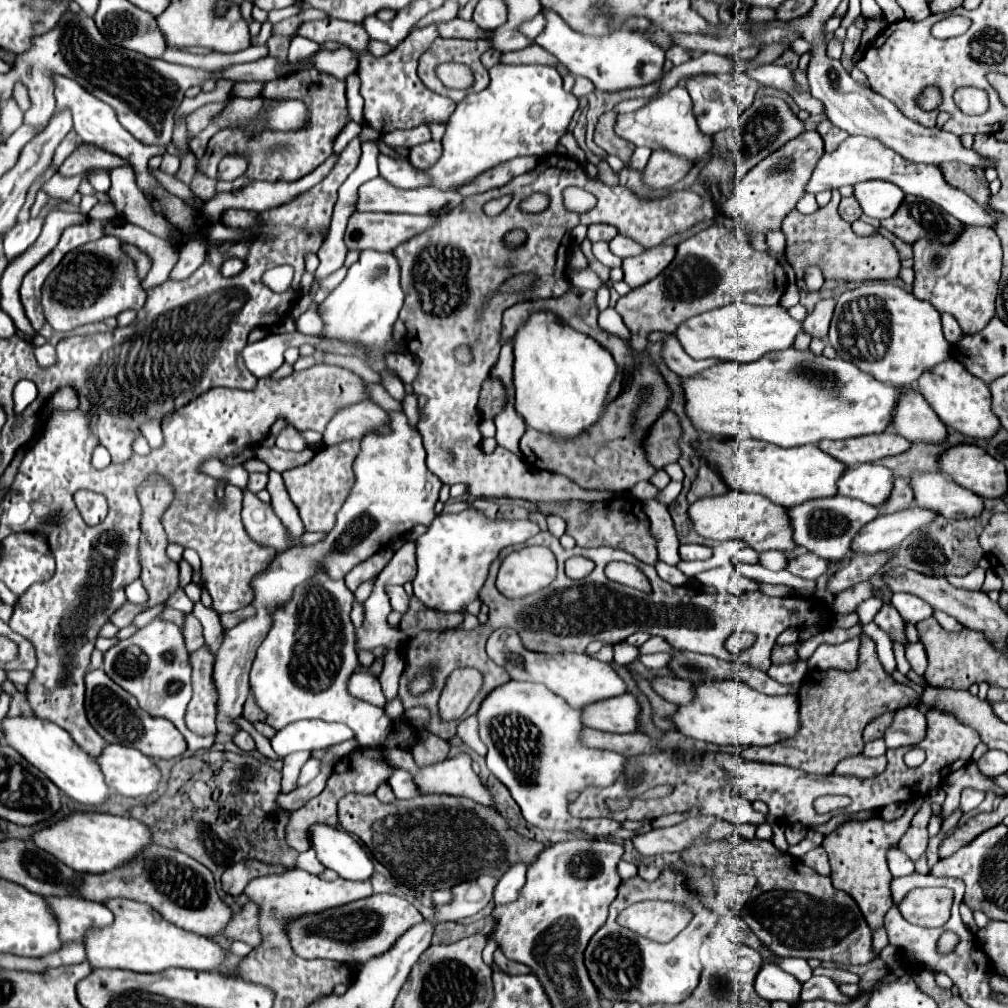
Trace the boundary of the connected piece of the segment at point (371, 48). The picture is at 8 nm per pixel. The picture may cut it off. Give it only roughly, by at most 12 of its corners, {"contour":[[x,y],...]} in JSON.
{"contour":[[369,41],[367,53],[383,57],[393,47],[383,41]]}

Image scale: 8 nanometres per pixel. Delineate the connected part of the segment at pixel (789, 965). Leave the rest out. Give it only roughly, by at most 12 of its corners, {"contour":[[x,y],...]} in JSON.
{"contour":[[769,957],[771,963],[783,967],[783,971],[807,981],[811,967],[805,959]]}

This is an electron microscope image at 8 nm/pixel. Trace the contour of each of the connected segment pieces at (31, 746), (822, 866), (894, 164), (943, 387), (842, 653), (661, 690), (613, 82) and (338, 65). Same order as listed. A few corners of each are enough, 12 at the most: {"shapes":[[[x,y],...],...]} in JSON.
{"shapes":[[[3,717],[3,741],[67,797],[111,797],[97,761],[51,721]],[[815,847],[801,857],[807,867],[829,875],[828,855]],[[869,137],[823,153],[805,191],[883,179],[965,225],[995,227],[977,201]],[[955,359],[917,389],[949,429],[987,439],[1001,427],[987,383]],[[859,637],[819,645],[809,669],[855,669]],[[657,675],[651,687],[675,705],[691,701],[691,683]],[[541,9],[535,43],[569,73],[617,93],[661,79],[665,51],[643,17],[587,37]],[[343,47],[321,49],[313,57],[317,71],[347,79],[355,73],[359,57]]]}

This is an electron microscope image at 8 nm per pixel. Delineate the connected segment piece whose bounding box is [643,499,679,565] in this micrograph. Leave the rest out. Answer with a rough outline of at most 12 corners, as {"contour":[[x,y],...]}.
{"contour":[[649,499],[643,510],[659,561],[677,565],[679,541],[667,507]]}

